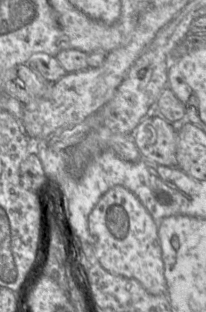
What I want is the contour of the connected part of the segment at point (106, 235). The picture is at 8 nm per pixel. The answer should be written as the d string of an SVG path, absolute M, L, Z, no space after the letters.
M117 185L102 195L88 216L88 230L94 238L96 257L106 271L113 275L137 280L152 295L167 295L157 223L131 191Z

